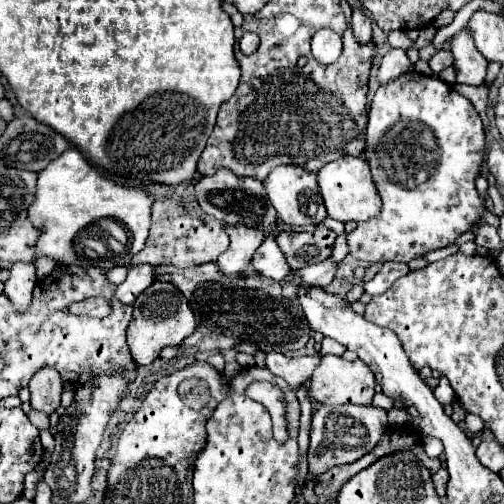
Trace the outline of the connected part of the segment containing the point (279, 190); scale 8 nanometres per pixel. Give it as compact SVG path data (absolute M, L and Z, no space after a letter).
M279 166L265 178L265 184L267 184L267 196L277 210L277 216L287 226L319 224L327 218L327 210L319 192L319 184L315 180L315 172L307 172L299 166Z

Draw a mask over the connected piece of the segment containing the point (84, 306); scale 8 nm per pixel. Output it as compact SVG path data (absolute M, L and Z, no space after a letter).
M93 297L71 304L68 310L77 316L103 318L111 314L111 302L102 297Z

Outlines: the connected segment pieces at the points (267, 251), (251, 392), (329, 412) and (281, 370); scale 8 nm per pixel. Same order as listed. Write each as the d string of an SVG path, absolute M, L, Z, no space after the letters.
M267 236L265 242L257 248L251 264L259 274L263 274L267 278L273 278L277 282L281 282L283 276L287 276L287 270L289 270L287 260L285 260L283 252L279 250L273 236Z
M255 381L245 390L251 399L261 403L267 408L273 418L273 436L277 442L285 442L287 434L287 418L285 418L285 396L283 390L267 381Z
M341 404L341 406L319 406L313 414L311 434L309 434L309 472L303 482L303 488L309 480L317 480L319 474L327 472L339 464L351 464L371 452L379 442L381 434L387 430L387 410L375 406L355 406L355 404Z
M271 352L265 356L265 364L271 372L275 372L277 376L283 376L293 390L297 390L303 382L307 382L313 374L313 368L317 368L319 360L323 356L315 354L315 356L285 356L285 354L277 354Z

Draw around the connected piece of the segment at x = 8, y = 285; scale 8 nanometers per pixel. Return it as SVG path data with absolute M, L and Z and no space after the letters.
M15 264L11 268L11 278L5 282L5 296L11 300L11 304L17 308L17 312L27 312L31 296L33 296L33 284L35 278L35 266L29 264Z

